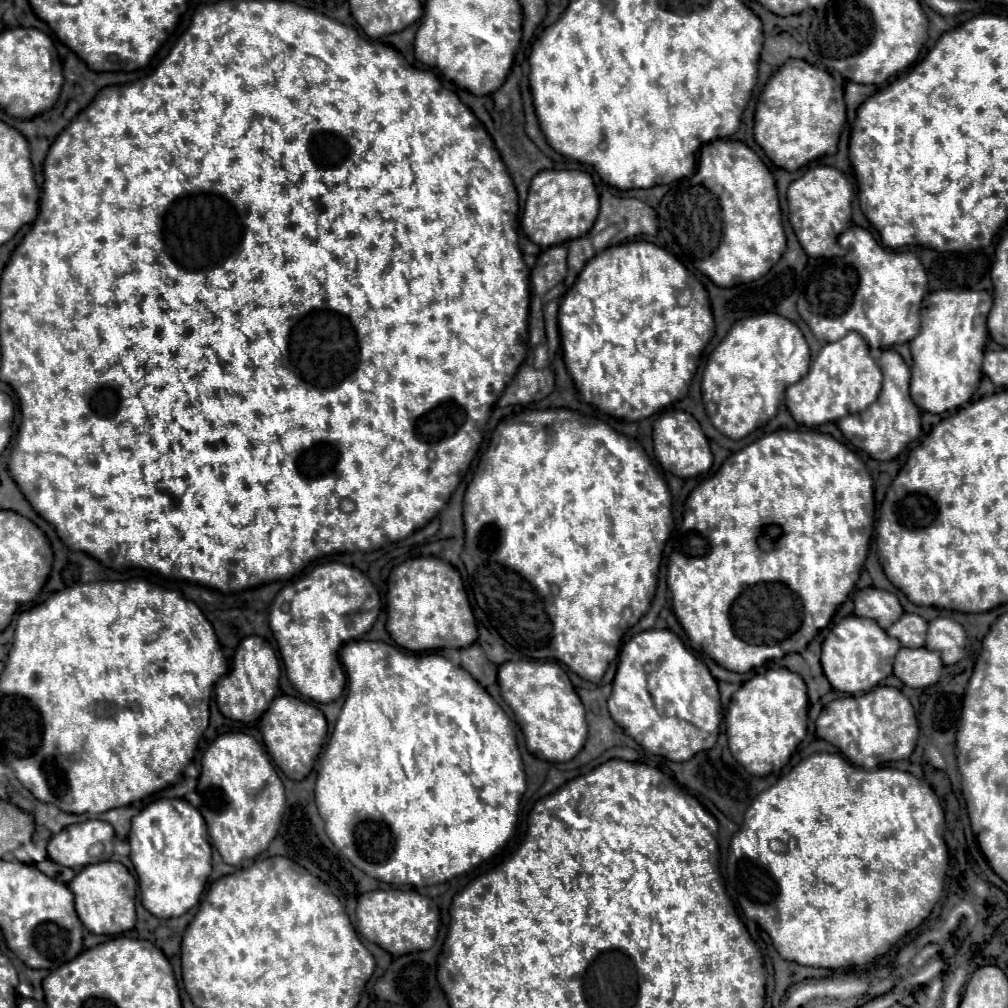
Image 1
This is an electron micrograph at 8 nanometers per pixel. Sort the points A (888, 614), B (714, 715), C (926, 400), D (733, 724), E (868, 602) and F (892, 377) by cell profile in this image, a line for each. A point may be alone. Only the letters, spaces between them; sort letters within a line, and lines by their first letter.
A E
B
C
D
F

